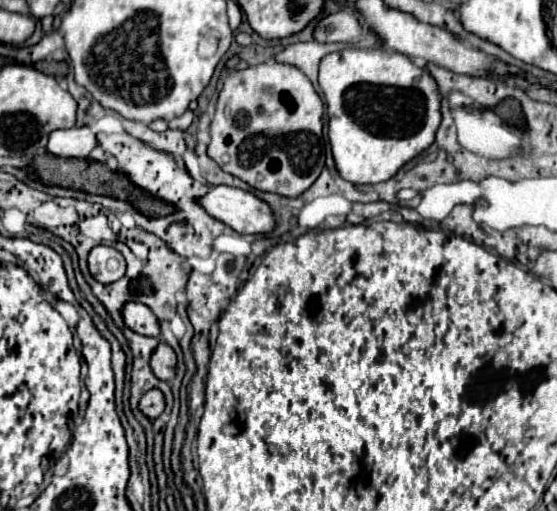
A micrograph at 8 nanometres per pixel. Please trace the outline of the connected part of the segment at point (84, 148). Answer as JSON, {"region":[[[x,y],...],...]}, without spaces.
{"region":[[[88,126],[54,130],[48,138],[48,152],[64,158],[88,158],[96,146],[96,134]]]}

